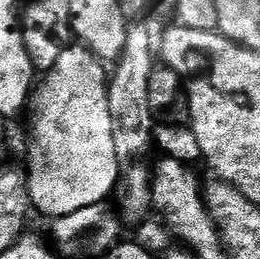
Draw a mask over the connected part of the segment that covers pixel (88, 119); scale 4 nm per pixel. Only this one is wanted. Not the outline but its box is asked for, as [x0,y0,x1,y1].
[26,47,120,221]

